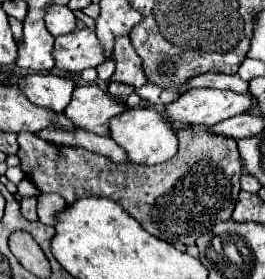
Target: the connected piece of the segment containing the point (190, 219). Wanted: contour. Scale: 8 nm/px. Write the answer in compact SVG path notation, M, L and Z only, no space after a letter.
M184 126L176 130L178 152L168 162L156 166L132 166L116 164L110 158L72 146L58 146L38 138L32 132L18 134L18 158L22 172L38 186L40 192L56 192L64 196L68 204L72 204L78 196L108 196L124 206L124 210L140 222L144 230L166 240L166 242L182 242L186 246L194 246L202 234L208 234L216 222L230 220L238 194L240 194L240 174L242 174L242 158L236 148L234 138L220 138L208 134L206 126Z

